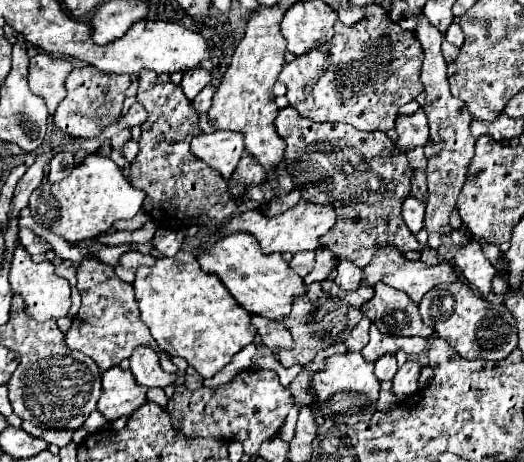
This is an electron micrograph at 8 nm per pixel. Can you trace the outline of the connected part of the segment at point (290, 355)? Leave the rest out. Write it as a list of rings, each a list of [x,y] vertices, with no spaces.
[[[314,282],[308,286],[308,292],[306,296],[294,300],[292,304],[292,312],[290,316],[286,316],[282,322],[286,324],[286,328],[290,330],[290,334],[294,336],[294,342],[296,342],[296,348],[292,352],[274,352],[278,362],[284,366],[284,368],[290,368],[294,364],[300,364],[300,366],[306,366],[308,362],[312,362],[312,358],[316,356],[316,352],[332,346],[332,344],[338,344],[338,342],[344,342],[346,336],[352,332],[352,328],[364,318],[364,312],[362,310],[356,310],[356,308],[350,308],[350,304],[346,304],[346,300],[342,298],[336,298],[336,296],[330,296],[330,294],[324,294],[320,290],[320,284]]]

